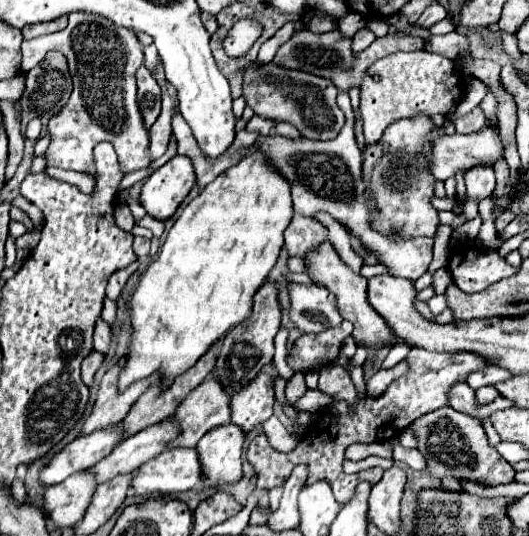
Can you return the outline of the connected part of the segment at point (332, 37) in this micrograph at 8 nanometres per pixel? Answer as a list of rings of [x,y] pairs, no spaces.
[[[303,30],[299,34],[295,34],[289,42],[285,42],[277,56],[273,58],[275,66],[283,66],[283,68],[293,68],[293,70],[303,70],[303,72],[309,72],[309,74],[315,74],[315,76],[323,76],[323,78],[331,78],[335,82],[335,86],[339,90],[349,90],[351,86],[359,86],[359,82],[363,80],[363,74],[367,72],[367,68],[383,58],[385,54],[389,52],[411,52],[411,50],[421,50],[425,48],[425,42],[423,38],[417,38],[417,36],[401,36],[401,34],[387,34],[383,38],[377,38],[367,50],[363,50],[359,56],[353,56],[353,50],[351,50],[351,40],[349,38],[341,38],[337,30],[333,32],[325,32],[325,34],[315,34],[311,30]]]

